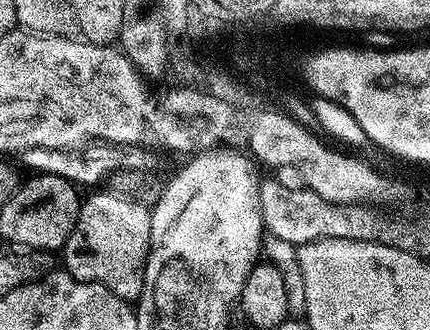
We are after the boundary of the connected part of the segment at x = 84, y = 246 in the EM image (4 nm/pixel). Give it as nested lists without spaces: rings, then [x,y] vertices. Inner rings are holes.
[[[104,193],[104,195],[86,196],[85,202],[79,209],[79,220],[75,223],[73,233],[67,239],[67,246],[62,248],[61,256],[63,255],[62,266],[65,268],[67,274],[72,275],[74,279],[80,279],[82,283],[100,283],[111,290],[114,295],[121,299],[128,301],[138,300],[139,296],[143,294],[143,270],[147,264],[147,255],[151,251],[151,212],[142,202],[134,199],[123,199],[120,195],[113,195]]]

